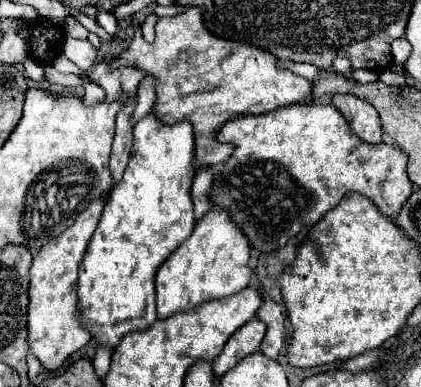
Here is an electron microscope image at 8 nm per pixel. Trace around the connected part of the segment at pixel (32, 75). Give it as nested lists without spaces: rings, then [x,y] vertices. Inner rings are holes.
[[[29,56],[24,60],[23,66],[25,69],[25,77],[32,79],[39,84],[44,76],[42,65],[33,59],[32,56]]]

